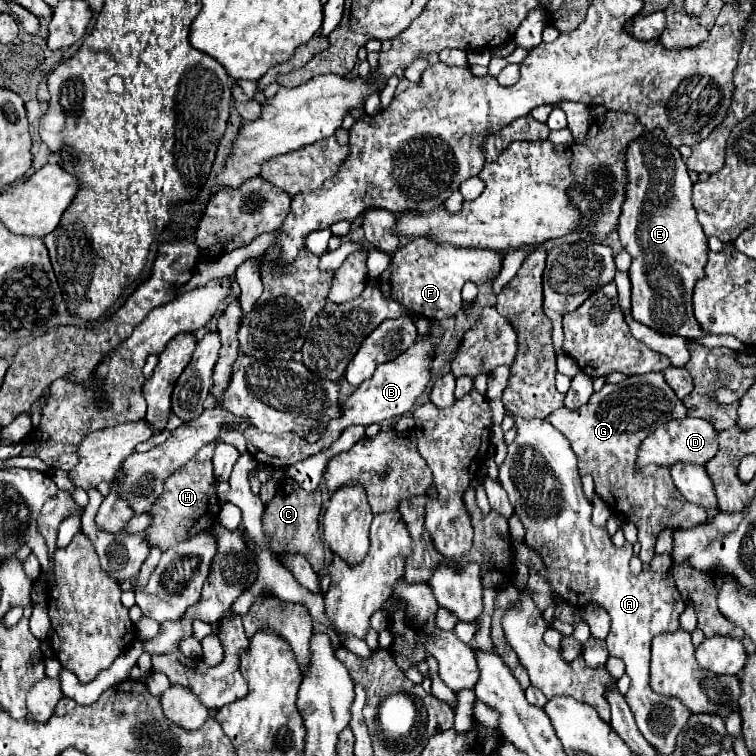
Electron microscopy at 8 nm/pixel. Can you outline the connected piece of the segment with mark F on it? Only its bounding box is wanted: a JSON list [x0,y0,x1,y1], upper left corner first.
[380,237,502,319]

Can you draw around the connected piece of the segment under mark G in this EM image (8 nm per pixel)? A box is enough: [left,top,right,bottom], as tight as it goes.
[548,373,706,565]

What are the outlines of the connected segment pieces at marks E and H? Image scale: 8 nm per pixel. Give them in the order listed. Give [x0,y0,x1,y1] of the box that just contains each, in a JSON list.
[[618,129,708,339],[146,443,216,551]]

